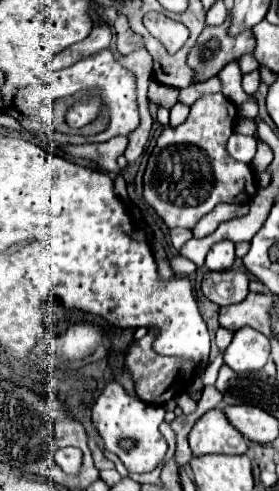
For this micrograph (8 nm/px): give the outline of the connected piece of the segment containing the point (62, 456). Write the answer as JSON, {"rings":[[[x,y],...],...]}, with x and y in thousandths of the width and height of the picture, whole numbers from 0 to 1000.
{"rings":[[[211,912],[211,916],[190,916],[190,933],[240,965],[276,965],[290,953],[297,925],[283,912]]]}

